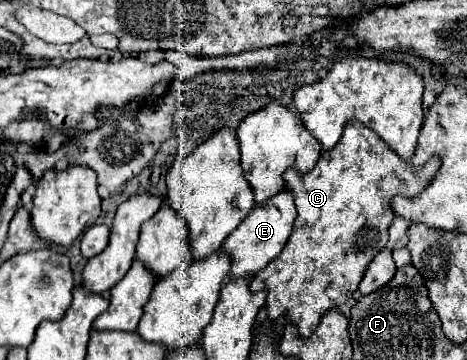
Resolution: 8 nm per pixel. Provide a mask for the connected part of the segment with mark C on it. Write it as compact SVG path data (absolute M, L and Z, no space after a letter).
M356 119L346 123L340 141L332 149L322 153L322 157L318 159L312 171L296 173L296 169L290 167L284 173L284 181L294 193L294 201L298 209L294 229L282 253L274 261L270 261L266 269L258 271L250 281L250 291L254 293L260 289L268 291L268 299L266 299L268 317L286 315L286 321L298 325L298 331L302 337L310 337L320 323L322 315L326 313L326 309L336 307L336 301L332 301L326 295L326 289L336 287L344 295L352 295L358 289L358 283L362 281L364 271L368 269L372 257L386 245L388 225L396 217L390 207L392 197L406 191L416 191L418 195L432 181L438 167L440 167L440 159L432 157L426 165L414 171L410 161L400 159L370 127L366 127Z

